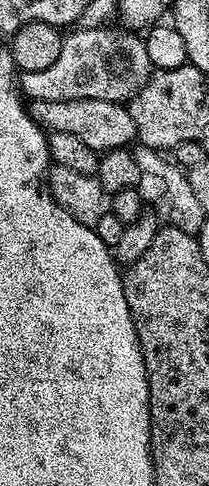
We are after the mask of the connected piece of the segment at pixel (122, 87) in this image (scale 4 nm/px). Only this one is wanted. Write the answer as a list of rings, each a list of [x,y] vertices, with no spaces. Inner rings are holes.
[[[105,25],[95,30],[75,29],[62,40],[60,56],[48,68],[28,71],[20,78],[20,90],[27,99],[46,101],[106,100],[129,103],[142,91],[152,73],[148,48],[137,33],[129,29],[110,30]]]

